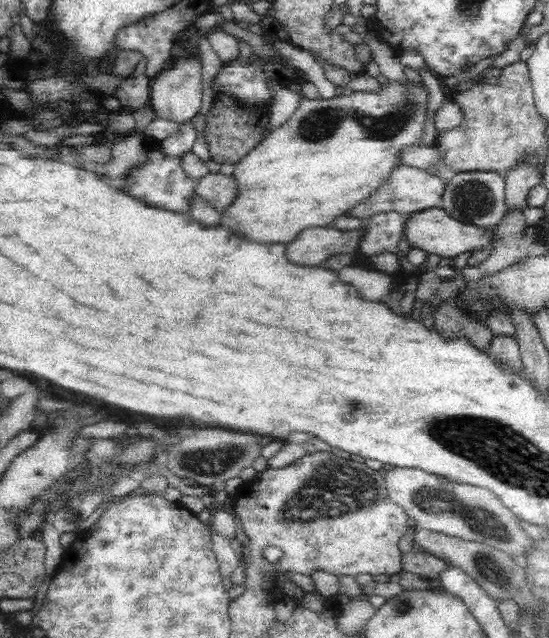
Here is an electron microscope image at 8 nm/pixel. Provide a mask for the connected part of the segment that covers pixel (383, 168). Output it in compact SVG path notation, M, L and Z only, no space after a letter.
M409 80L404 85L387 81L384 85L380 85L380 89L374 93L368 93L367 91L348 92L343 96L336 95L332 99L322 99L320 97L310 99L302 96L299 106L287 122L279 126L278 129L274 129L270 135L266 135L262 143L257 143L254 149L251 149L234 165L231 176L237 185L236 195L231 204L221 213L218 224L242 239L261 244L289 244L303 229L331 227L334 219L344 216L348 209L355 208L356 205L362 203L377 187L380 187L387 180L394 166L402 164L402 161L398 161L397 158L401 149L406 146L421 145L419 142L423 133L424 121L426 121L426 103L428 103L428 89L426 87L422 89Z

